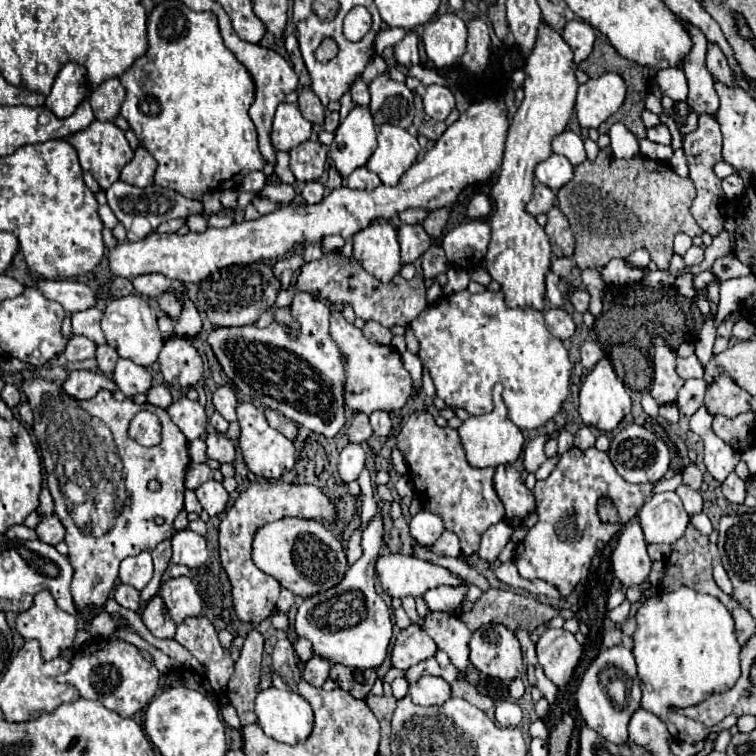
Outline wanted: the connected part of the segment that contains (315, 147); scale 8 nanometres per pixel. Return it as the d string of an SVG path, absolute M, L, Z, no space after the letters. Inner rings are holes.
M304 141L296 149L290 151L290 169L298 183L316 181L322 177L326 167L328 147L320 141Z

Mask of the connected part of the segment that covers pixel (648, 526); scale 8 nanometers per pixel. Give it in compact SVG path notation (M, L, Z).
M668 491L652 495L652 499L642 505L638 521L642 525L646 543L672 545L684 535L690 523L690 515L686 515L680 497Z

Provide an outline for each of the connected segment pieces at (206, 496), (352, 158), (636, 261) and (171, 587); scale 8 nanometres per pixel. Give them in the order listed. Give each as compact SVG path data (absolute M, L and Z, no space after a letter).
M206 481L196 489L196 497L208 515L218 515L228 503L228 493L220 481Z
M354 107L344 121L340 121L330 157L338 173L346 179L356 167L362 167L376 147L376 125L368 107Z
M638 249L638 251L634 251L632 255L628 255L626 261L628 261L632 267L636 267L636 269L646 269L648 263L650 263L650 255L648 255L646 249Z
M170 577L162 583L160 593L170 617L182 623L186 617L196 617L202 611L202 599L190 577Z

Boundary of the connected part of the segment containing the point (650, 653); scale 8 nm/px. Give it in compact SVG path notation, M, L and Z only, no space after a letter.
M690 587L646 599L636 613L638 627L634 631L632 653L638 663L642 709L660 717L674 731L674 739L704 741L712 729L678 715L678 709L700 705L710 695L728 691L740 675L740 645L736 641L734 623L694 623L694 619L730 617L728 609L716 597Z

